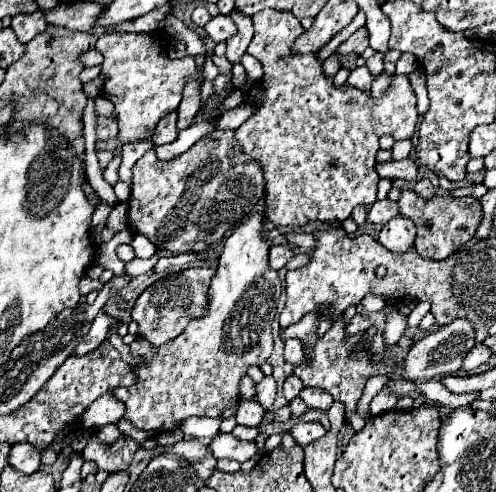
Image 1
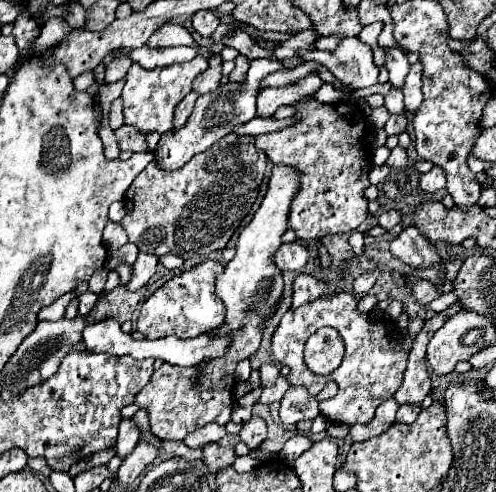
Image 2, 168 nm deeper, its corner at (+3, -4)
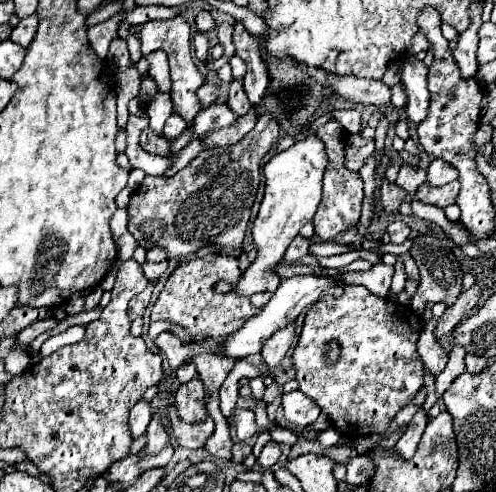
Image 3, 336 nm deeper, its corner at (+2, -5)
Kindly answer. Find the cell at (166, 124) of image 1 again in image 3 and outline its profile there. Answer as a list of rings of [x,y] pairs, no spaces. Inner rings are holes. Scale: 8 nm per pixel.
[[[205,82],[205,84],[197,90],[197,94],[199,94],[199,98],[201,98],[203,108],[207,108],[209,104],[213,104],[213,102],[219,98],[219,84]]]

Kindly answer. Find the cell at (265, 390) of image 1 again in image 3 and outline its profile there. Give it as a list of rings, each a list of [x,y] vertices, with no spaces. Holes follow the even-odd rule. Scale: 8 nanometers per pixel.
[[[295,320],[289,322],[285,328],[279,328],[277,332],[271,334],[271,338],[265,340],[261,356],[263,356],[265,364],[269,366],[269,370],[273,370],[281,364],[283,356],[287,354],[287,350],[293,344],[293,338],[295,338]]]

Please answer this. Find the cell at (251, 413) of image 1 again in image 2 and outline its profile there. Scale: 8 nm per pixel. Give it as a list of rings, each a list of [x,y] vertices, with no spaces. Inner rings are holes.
[[[252,417],[250,421],[242,423],[242,431],[238,433],[240,439],[252,449],[252,447],[260,447],[262,441],[266,439],[266,423],[262,417]]]

